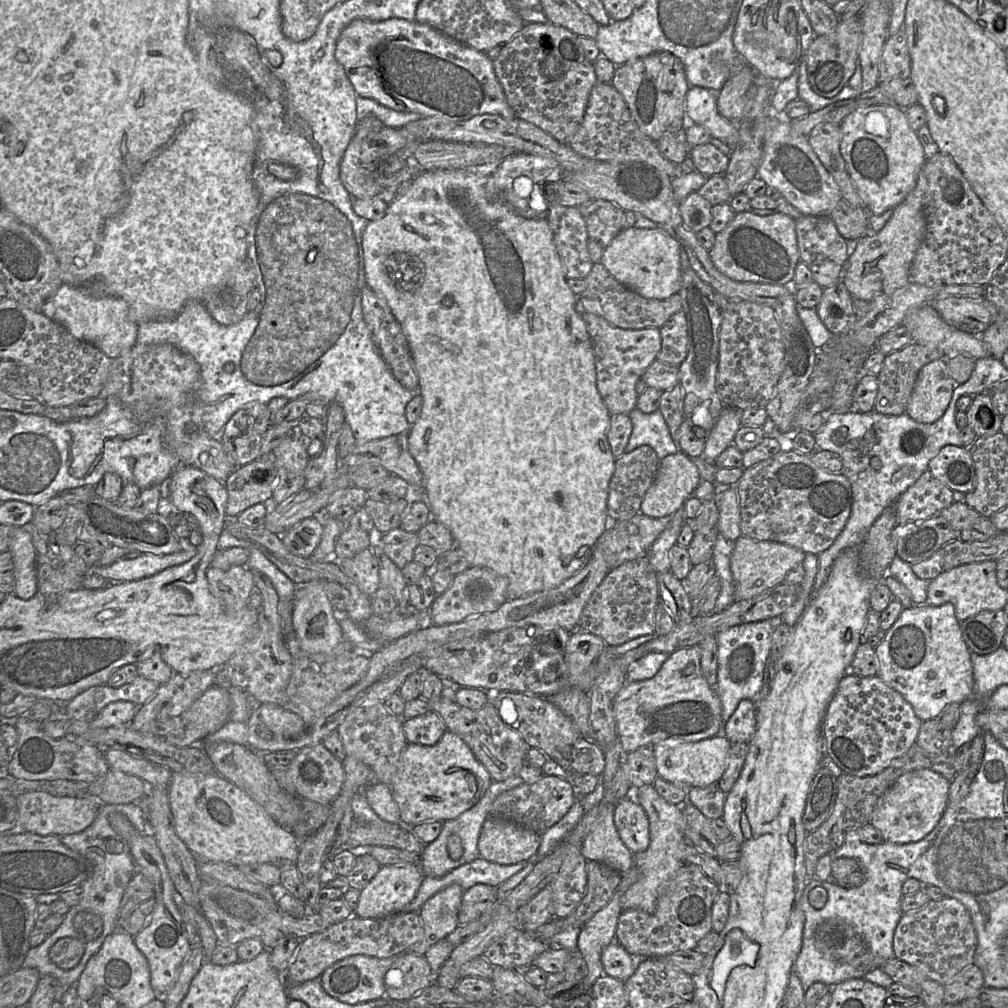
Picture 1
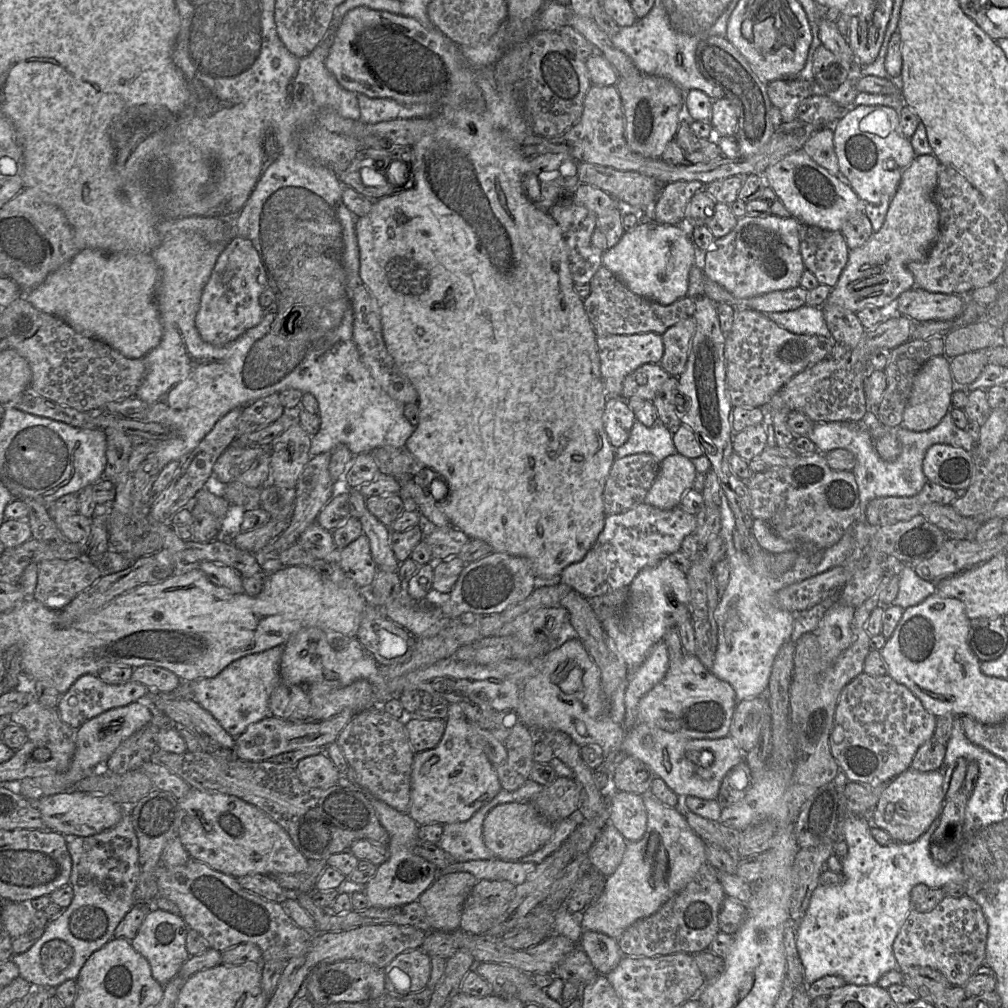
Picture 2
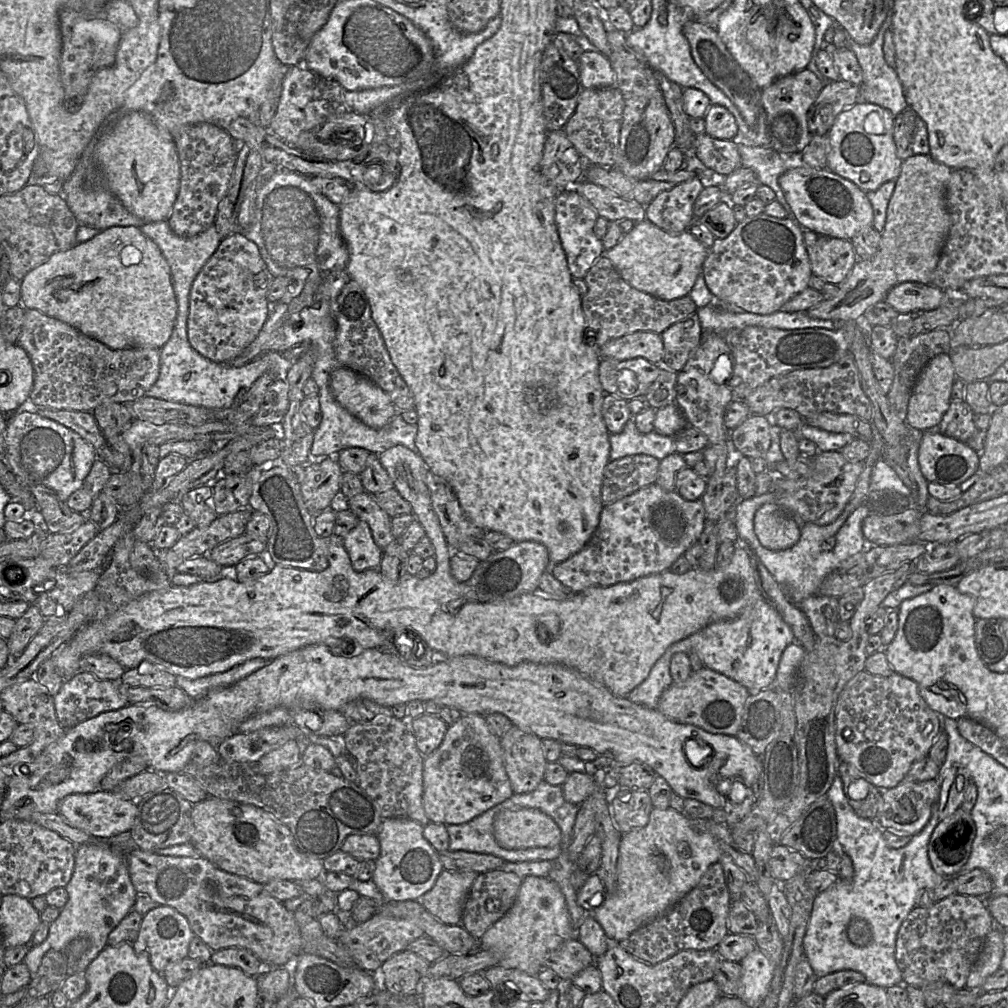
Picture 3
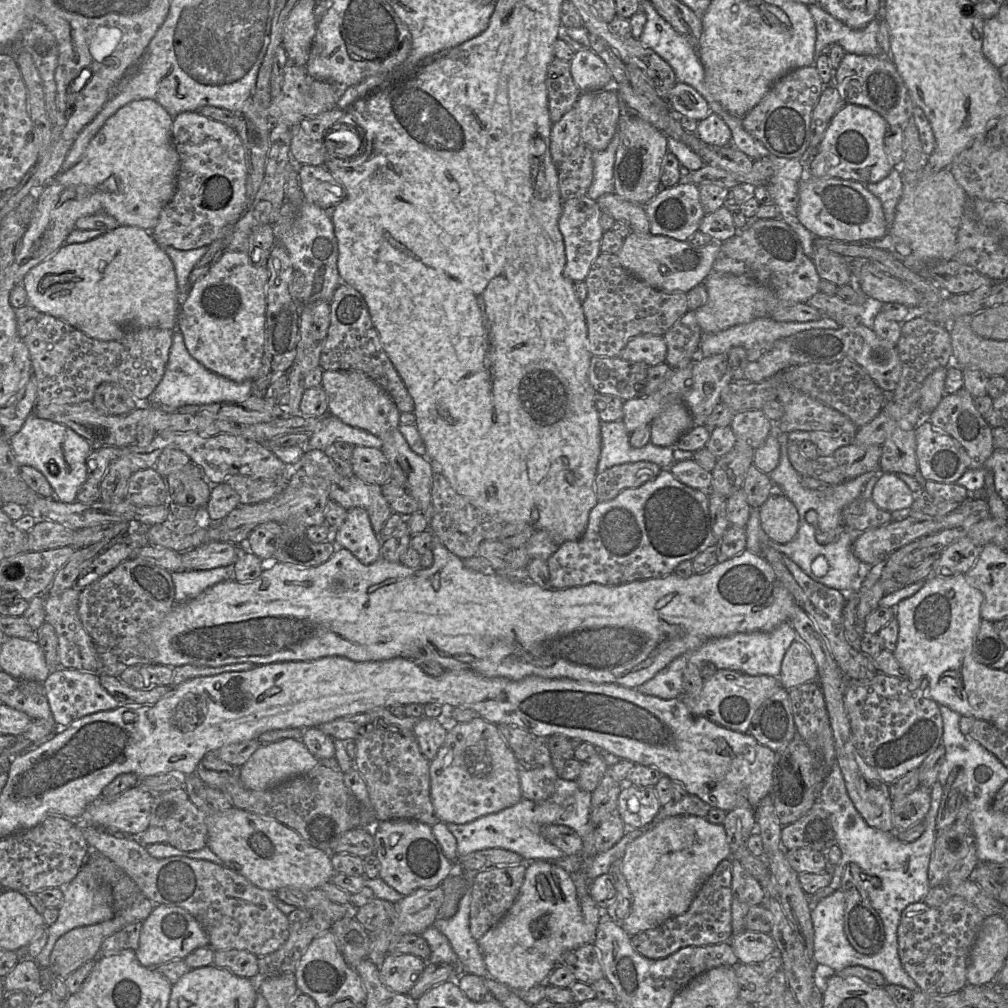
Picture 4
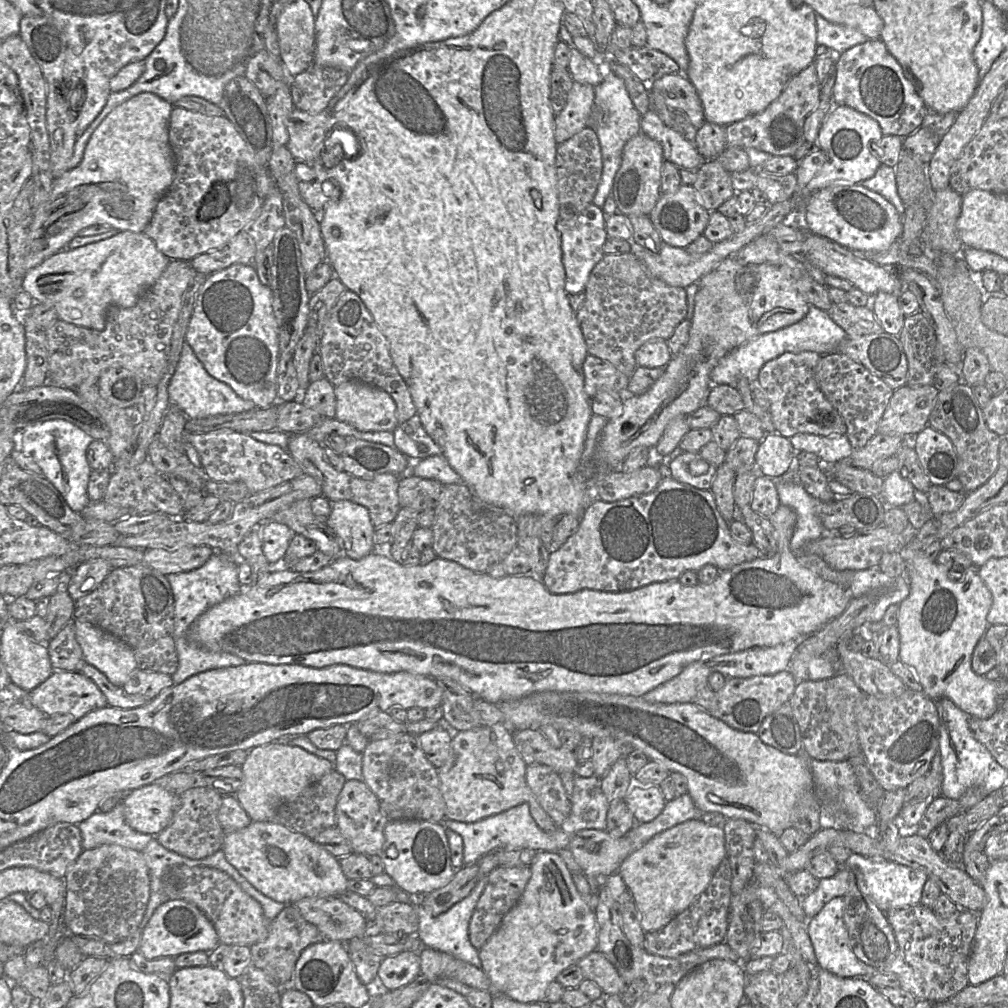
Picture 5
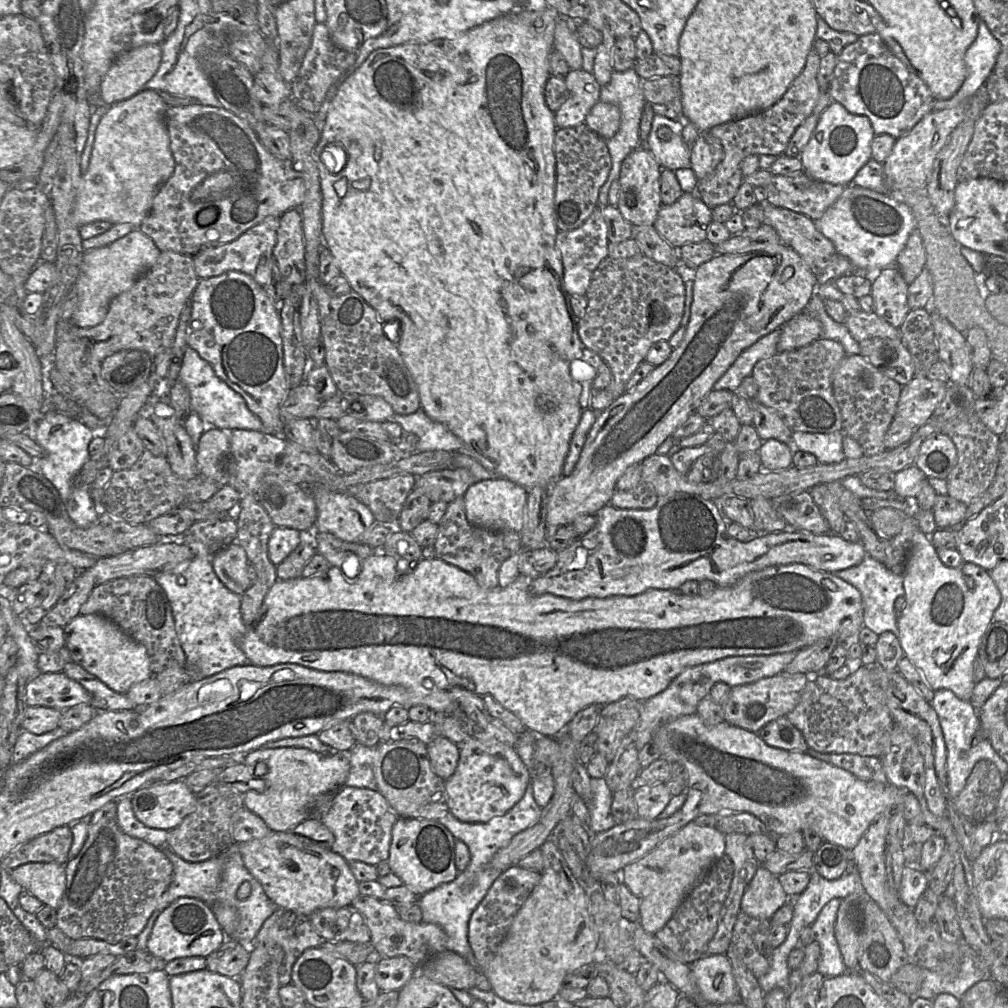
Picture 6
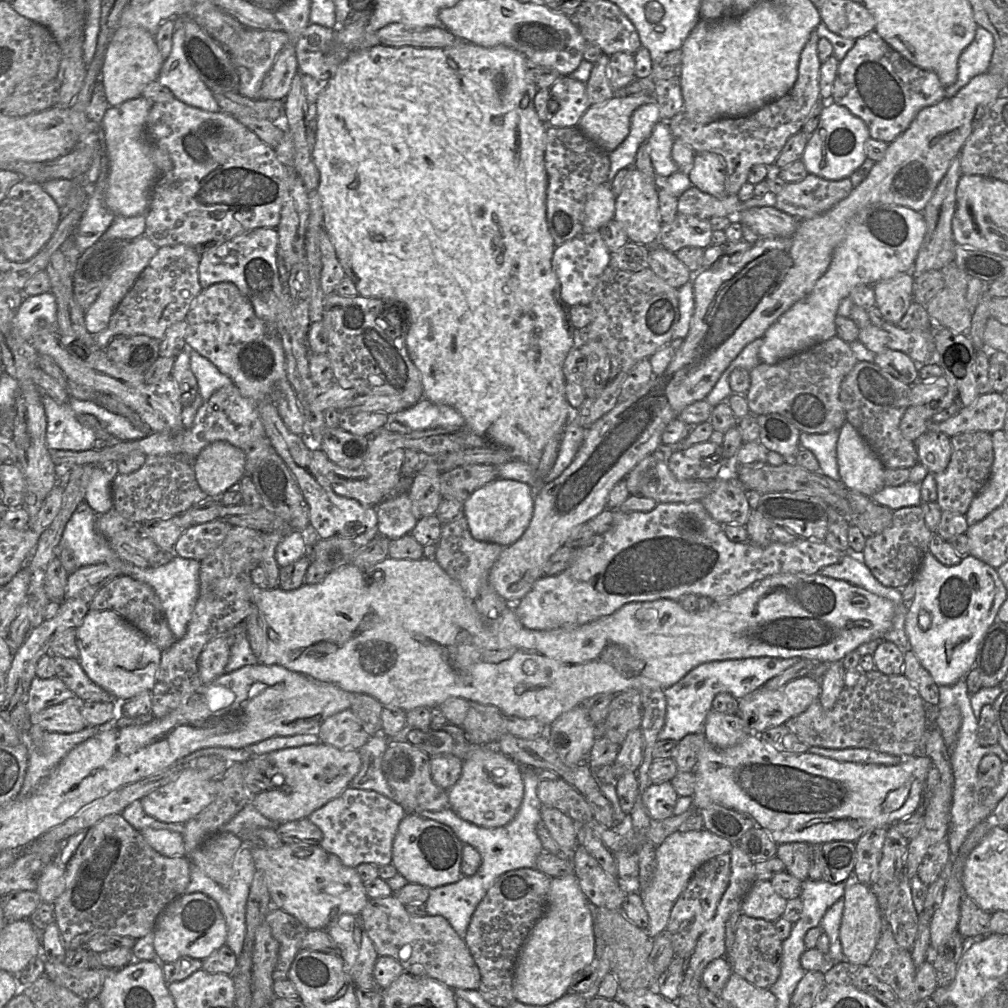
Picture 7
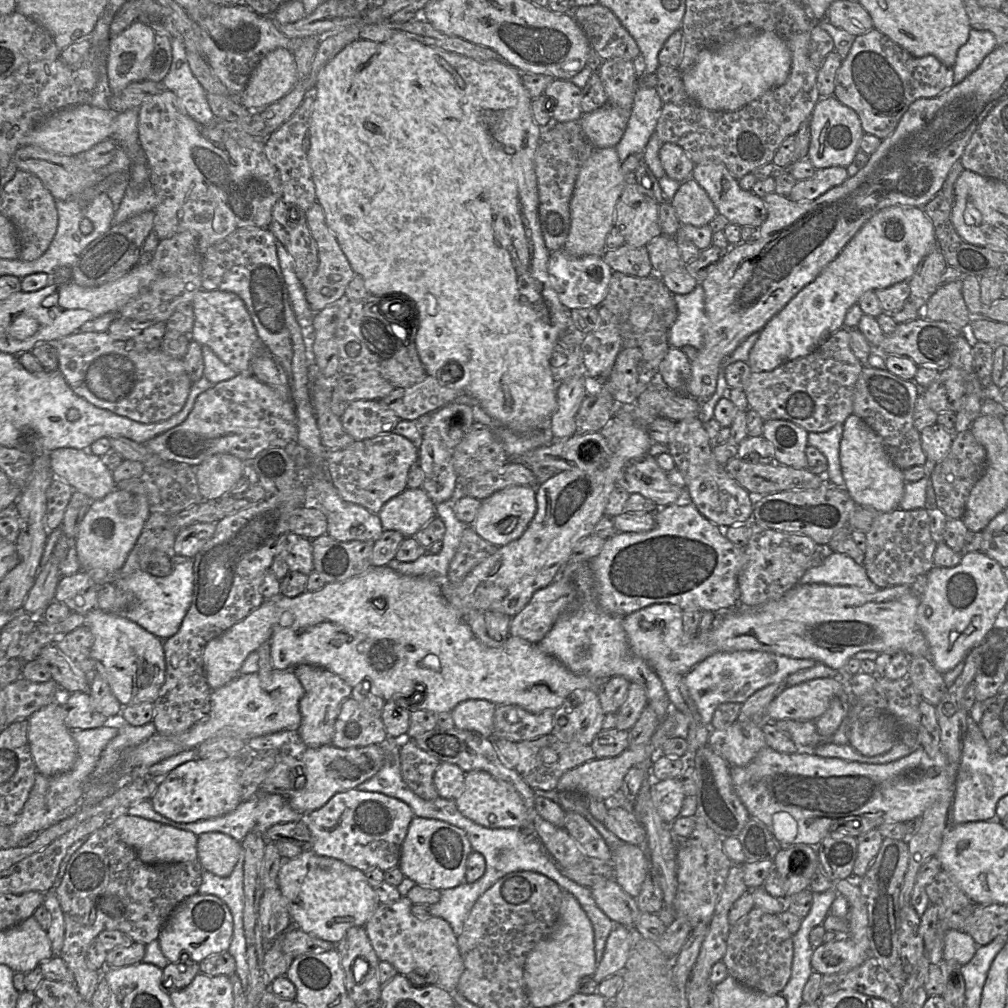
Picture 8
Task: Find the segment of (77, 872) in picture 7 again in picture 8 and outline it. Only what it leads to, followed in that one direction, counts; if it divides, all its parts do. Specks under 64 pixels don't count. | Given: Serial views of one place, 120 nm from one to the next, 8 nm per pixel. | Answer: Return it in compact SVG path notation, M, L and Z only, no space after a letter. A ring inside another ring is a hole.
M112 823L103 826L89 835L87 841L72 855L70 861L68 862L62 882L54 891L58 897L65 922L64 942L60 952L60 957L63 959L69 970L73 973L76 989L83 1001L86 1001L87 1003L91 1002L92 996L98 986L101 974L101 971L99 970L90 969L86 963L86 954L91 942L104 930L119 930L131 937L134 942L142 943L144 945L158 939L164 924L168 920L173 910L186 898L198 893L198 889L202 882L203 871L204 870L198 860L181 863L157 864L146 864L142 862L138 857L137 852L120 839Z

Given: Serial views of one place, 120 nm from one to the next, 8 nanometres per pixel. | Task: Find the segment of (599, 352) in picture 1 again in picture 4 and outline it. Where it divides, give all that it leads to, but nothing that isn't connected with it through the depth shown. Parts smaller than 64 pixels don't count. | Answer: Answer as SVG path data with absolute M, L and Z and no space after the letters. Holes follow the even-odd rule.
M644 334L629 340L621 350L619 358L633 362L643 362L648 366L666 363L667 345L661 335Z

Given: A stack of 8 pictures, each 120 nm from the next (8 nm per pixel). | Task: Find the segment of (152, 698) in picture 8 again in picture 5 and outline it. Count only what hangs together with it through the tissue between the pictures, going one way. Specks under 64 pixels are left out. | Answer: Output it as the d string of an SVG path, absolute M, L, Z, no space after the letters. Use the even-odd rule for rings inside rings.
M74 619L73 625L84 661L102 672L112 684L122 687L129 675L137 669L132 648L121 639L89 622Z

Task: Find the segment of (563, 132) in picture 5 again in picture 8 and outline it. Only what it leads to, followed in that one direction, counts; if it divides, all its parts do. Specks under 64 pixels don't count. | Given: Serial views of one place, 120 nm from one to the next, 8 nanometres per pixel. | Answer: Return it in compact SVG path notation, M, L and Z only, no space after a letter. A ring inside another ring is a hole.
M553 80L546 88L544 95L554 103L552 118L557 123L575 122L582 117L582 89L572 81Z

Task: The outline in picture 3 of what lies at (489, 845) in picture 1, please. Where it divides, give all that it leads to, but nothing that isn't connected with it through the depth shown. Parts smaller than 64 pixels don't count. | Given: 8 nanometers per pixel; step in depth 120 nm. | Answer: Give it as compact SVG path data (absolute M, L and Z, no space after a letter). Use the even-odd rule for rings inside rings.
M538 809L503 810L494 820L494 836L505 849L545 848L561 843L561 830Z

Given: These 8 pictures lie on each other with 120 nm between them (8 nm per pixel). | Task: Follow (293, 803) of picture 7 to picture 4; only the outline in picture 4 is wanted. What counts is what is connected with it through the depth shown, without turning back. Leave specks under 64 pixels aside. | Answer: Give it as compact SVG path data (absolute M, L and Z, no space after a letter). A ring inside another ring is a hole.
M283 739L275 743L262 744L240 767L239 779L242 785L249 790L264 791L289 778L304 774L320 764L302 741Z

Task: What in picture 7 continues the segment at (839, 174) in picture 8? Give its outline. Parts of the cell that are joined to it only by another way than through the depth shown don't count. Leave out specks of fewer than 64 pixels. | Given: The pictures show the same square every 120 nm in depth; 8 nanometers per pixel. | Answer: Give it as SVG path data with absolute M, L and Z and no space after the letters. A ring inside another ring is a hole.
M808 173L800 182L786 183L776 194L775 207L798 219L810 219L830 210L853 188L850 177L828 180Z

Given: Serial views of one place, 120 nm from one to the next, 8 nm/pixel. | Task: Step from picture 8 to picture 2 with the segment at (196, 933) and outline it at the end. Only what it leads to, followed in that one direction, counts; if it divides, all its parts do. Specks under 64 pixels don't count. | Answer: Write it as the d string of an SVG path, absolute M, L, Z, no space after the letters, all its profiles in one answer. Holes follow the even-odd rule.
M152 908L131 941L133 948L148 960L153 977L163 986L179 975L183 964L190 958L186 946L188 931L189 927L180 915Z

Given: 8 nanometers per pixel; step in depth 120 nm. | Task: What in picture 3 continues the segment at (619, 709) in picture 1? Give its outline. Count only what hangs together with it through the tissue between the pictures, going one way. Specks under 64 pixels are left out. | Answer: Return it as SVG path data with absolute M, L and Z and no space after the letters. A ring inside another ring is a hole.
M704 667L692 671L683 682L673 682L662 693L656 709L676 722L691 724L714 734L736 736L749 695L748 690L740 683Z

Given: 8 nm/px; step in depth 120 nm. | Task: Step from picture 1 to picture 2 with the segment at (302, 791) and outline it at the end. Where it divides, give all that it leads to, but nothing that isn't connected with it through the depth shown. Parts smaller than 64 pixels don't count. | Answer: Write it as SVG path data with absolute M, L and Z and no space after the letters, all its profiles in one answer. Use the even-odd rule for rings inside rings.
M326 753L301 759L296 765L296 771L303 784L321 789L337 784L342 775Z

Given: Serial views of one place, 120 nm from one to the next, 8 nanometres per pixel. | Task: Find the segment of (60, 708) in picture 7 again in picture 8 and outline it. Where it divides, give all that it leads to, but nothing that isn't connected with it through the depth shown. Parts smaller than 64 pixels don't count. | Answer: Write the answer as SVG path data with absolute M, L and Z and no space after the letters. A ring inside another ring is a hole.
M89 692L71 693L64 708L66 710L66 724L70 730L87 730L103 727L103 723L108 718L119 716L106 717L97 712L92 706Z

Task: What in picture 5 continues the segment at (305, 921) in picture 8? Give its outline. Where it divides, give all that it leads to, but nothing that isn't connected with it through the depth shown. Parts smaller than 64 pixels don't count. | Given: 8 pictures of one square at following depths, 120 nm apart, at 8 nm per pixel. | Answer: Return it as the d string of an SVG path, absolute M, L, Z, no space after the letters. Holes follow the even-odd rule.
M252 821L247 827L240 829L236 832L226 833L225 839L222 845L221 850L223 851L226 860L229 864L231 864L237 871L260 893L265 895L266 897L271 898L276 902L280 902L286 905L294 904L295 902L309 897L328 897L328 896L339 896L345 891L347 891L347 882L348 879L342 872L339 859L335 856L331 855L328 851L323 849L320 845L313 842L311 839L306 836L293 832L290 829L286 828L282 824L278 822L259 822Z

